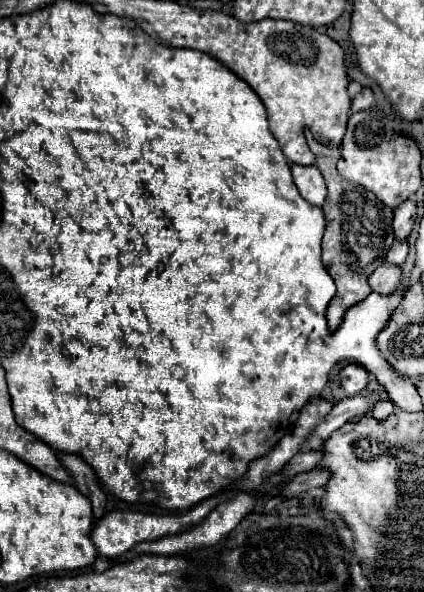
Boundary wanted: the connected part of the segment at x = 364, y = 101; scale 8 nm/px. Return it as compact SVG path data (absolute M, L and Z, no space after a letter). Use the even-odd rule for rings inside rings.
M361 91L353 101L351 101L351 113L369 109L373 105L373 93L371 91Z

